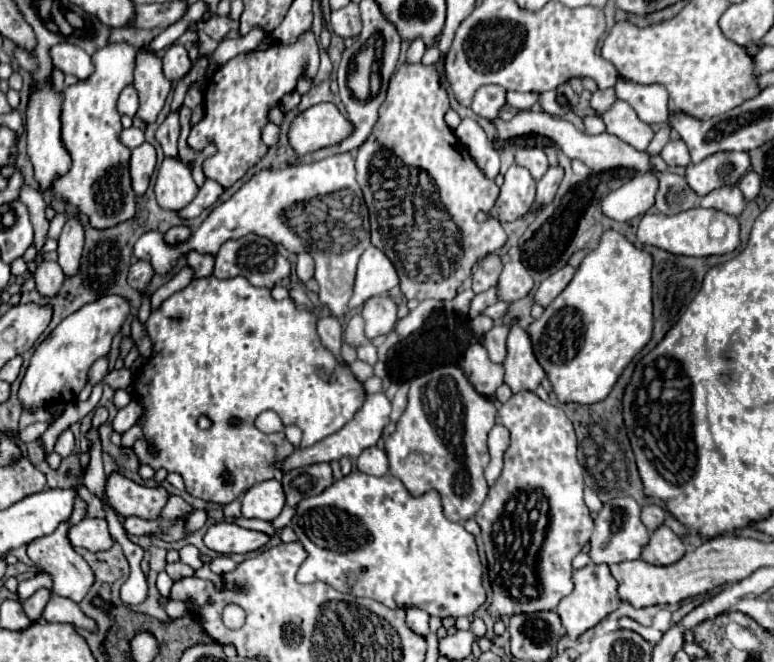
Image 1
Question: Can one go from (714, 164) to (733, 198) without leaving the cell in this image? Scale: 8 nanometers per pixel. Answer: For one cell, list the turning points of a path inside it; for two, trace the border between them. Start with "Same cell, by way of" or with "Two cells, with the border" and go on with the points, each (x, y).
Two cells, with the border (699, 199), (703, 198), (705, 195), (707, 195), (707, 193), (713, 191), (713, 189), (718, 189), (719, 187), (724, 187), (725, 185), (738, 184)

